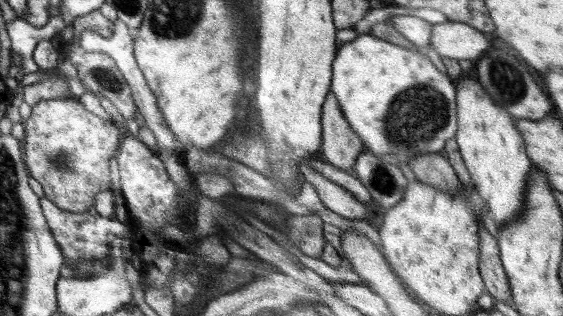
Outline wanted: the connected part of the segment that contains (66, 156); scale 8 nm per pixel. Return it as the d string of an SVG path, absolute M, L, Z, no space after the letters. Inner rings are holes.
M72 97L39 101L23 125L24 161L31 169L32 177L44 188L46 199L71 213L88 212L90 207L95 207L99 194L110 190L110 159L117 155L118 145L121 144L120 131L114 123L92 113L83 102Z

